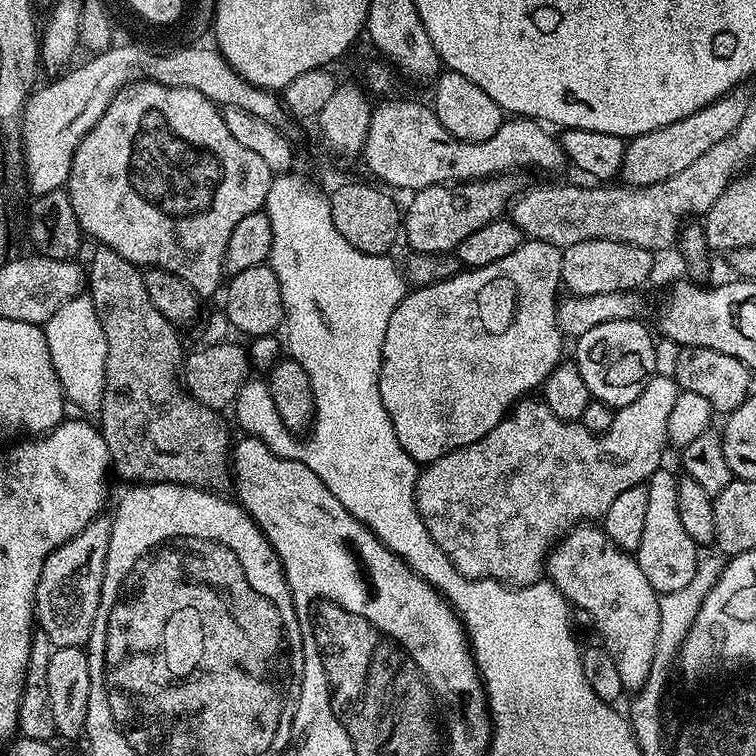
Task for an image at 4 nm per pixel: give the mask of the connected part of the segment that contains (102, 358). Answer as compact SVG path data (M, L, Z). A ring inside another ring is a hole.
M86 294L75 296L58 306L55 314L43 325L44 337L50 350L50 358L54 362L54 370L58 374L58 382L62 386L69 405L77 404L80 408L99 409L104 401L104 371L106 370L106 334L98 314L94 310L94 302Z

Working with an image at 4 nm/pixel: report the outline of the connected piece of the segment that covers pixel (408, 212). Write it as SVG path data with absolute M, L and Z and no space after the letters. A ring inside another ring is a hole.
M501 174L490 176L487 180L465 180L458 184L435 184L425 188L417 188L411 193L412 201L408 208L402 212L402 236L408 239L408 244L412 247L413 253L431 252L433 254L452 254L456 247L469 234L474 234L474 230L482 230L484 224L489 224L494 218L505 215L506 209L511 205L517 195L515 175Z

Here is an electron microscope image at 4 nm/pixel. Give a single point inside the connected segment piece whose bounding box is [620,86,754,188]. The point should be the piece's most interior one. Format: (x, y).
(659, 154)

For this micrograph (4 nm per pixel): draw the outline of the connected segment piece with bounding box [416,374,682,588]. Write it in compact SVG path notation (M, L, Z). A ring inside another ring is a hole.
M657 374L653 376L652 380L642 390L642 394L638 394L638 398L634 398L634 402L630 402L625 408L616 409L616 417L610 426L610 430L599 434L584 427L583 423L569 422L558 418L554 414L554 410L550 410L550 406L545 404L543 399L525 398L519 400L518 403L512 405L508 415L502 418L502 422L498 422L498 426L494 426L494 430L490 430L490 434L486 434L486 438L438 458L417 475L416 512L422 518L430 538L434 538L434 542L438 542L438 546L446 554L446 558L450 558L450 562L454 562L454 566L466 578L471 580L498 580L501 584L514 588L525 588L531 584L537 584L545 575L548 554L552 551L556 541L585 522L599 521L608 513L614 498L618 498L618 494L622 494L622 490L630 490L630 486L644 484L662 467L663 460L660 459L664 456L664 444L669 443L670 410L674 410L674 402L678 402L678 394L681 390L680 385L671 375Z

